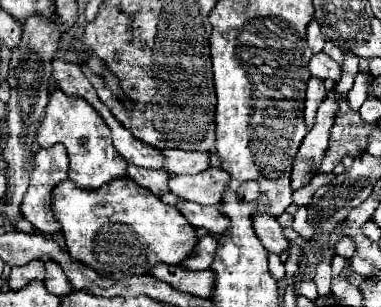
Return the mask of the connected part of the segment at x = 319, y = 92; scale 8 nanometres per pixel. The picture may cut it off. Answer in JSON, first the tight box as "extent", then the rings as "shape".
{"extent":[305,77,327,127],"shape":[[[311,77],[307,83],[307,97],[305,97],[305,123],[307,123],[307,127],[311,127],[315,123],[315,111],[325,97],[327,97],[327,91],[323,87],[323,81],[319,77]]]}

